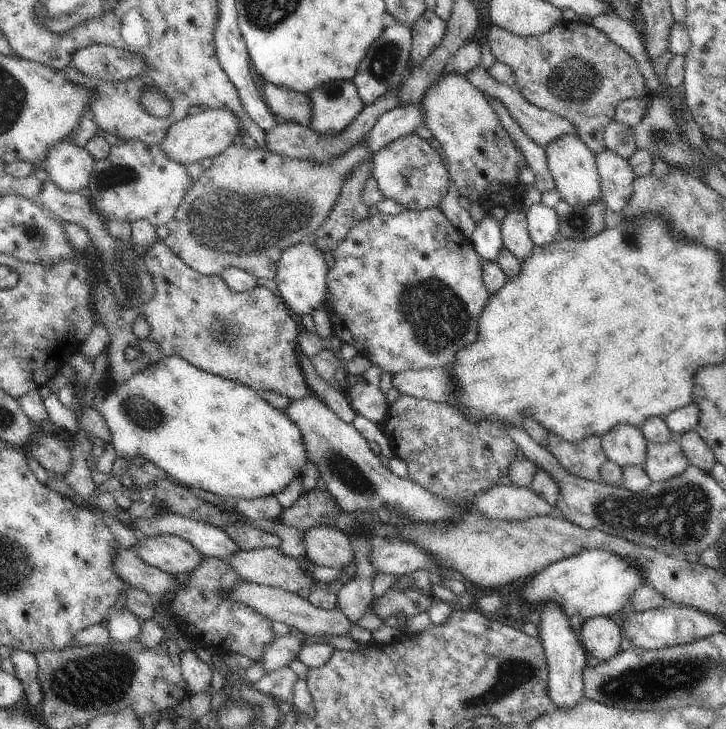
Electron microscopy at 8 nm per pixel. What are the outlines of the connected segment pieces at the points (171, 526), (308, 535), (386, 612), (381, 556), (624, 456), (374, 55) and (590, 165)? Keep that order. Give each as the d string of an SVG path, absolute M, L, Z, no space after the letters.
M155 514L150 520L132 520L136 529L148 537L158 534L176 535L193 544L204 557L230 559L241 549L221 527L210 525L207 520L197 521L180 515Z
M329 526L308 529L303 534L306 558L318 566L346 567L355 558L348 535Z
M390 588L382 597L372 601L370 612L376 614L382 622L386 622L390 616L411 622L420 612L430 610L435 602L432 595L424 595L418 590L396 592L394 588Z
M375 542L371 546L369 559L376 574L410 575L418 568L438 573L435 559L412 543Z
M619 424L601 438L604 454L618 466L643 465L647 457L647 438L641 427Z
M397 23L386 27L382 34L368 48L364 60L357 68L357 73L352 81L357 86L358 94L364 101L365 106L374 104L378 98L388 89L393 89L396 85L402 84L404 72L407 70L409 54L411 53L411 44L413 32L410 27Z
M577 133L563 134L549 142L545 148L547 165L555 180L561 198L569 205L578 206L596 202L603 198L601 178L597 169L595 154L582 142Z

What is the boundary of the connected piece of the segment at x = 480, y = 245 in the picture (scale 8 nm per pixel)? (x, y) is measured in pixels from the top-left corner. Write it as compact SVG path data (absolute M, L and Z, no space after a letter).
M488 211L469 236L476 252L484 261L496 261L500 248L503 247L501 224L502 221L496 220Z

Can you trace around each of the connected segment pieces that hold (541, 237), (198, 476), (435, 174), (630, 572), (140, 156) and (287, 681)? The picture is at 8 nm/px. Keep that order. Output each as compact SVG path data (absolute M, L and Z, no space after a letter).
M544 203L533 204L527 213L527 229L536 247L552 244L559 239L559 218L556 209Z
M176 355L135 372L111 391L105 386L97 389L92 405L105 420L118 456L135 458L139 463L154 462L170 480L218 496L255 499L277 495L293 478L302 475L307 462L299 426L283 410L274 409L254 389L196 368Z
M412 133L377 150L372 156L371 174L385 198L395 200L408 211L436 208L447 193L450 179L442 157L437 144Z
M588 549L579 555L556 561L533 576L522 592L529 608L540 610L549 601L561 606L568 617L579 616L583 621L592 617L609 617L621 612L632 593L644 584L641 571L630 559L623 559L608 550Z
M140 139L126 141L127 144L111 147L111 153L106 158L93 164L85 194L107 221L128 220L133 223L144 219L155 227L167 225L194 180L188 176L186 167L168 158L159 145L149 145Z
M286 665L272 672L267 672L264 678L258 680L256 684L252 684L252 688L293 705L292 698L294 698L296 682L298 682L298 675L290 669L289 665Z

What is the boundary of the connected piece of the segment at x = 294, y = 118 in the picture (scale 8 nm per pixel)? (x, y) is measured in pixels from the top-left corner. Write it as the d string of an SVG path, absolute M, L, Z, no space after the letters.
M272 83L263 86L269 109L281 122L294 122L312 129L313 104L307 94L297 93Z

